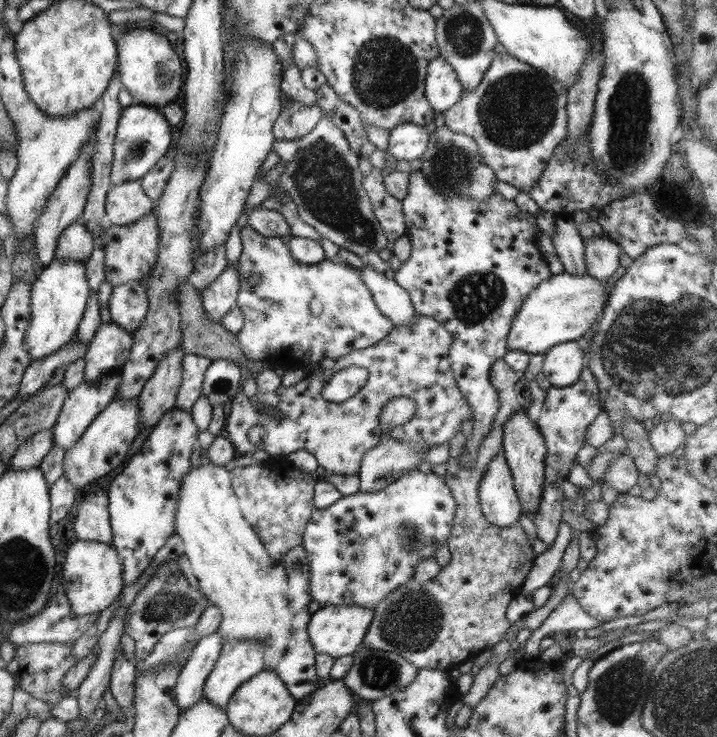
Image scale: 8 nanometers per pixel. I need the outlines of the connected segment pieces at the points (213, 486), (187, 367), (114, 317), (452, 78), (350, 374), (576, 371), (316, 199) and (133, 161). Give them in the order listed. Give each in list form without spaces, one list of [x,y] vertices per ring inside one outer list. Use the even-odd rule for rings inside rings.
[[[211,463],[207,464],[205,467],[197,466],[192,468],[181,481],[179,485],[179,493],[177,493],[177,507],[175,511],[174,518],[174,532],[181,539],[183,543],[183,553],[187,560],[190,562],[190,569],[192,570],[193,576],[197,579],[197,584],[199,585],[200,592],[204,594],[204,597],[208,600],[209,604],[213,605],[217,610],[219,610],[220,621],[218,628],[216,630],[217,635],[223,639],[223,642],[231,641],[249,641],[254,642],[260,646],[263,651],[263,668],[262,670],[268,670],[268,672],[274,671],[276,666],[279,664],[280,659],[283,656],[284,650],[286,649],[287,643],[289,642],[289,637],[293,635],[292,623],[292,612],[290,611],[290,602],[288,597],[288,584],[287,575],[285,574],[285,567],[280,561],[276,561],[271,558],[271,555],[265,550],[263,544],[261,544],[260,537],[258,537],[254,530],[246,523],[246,520],[242,517],[241,511],[239,510],[239,503],[237,503],[237,497],[233,495],[231,491],[230,476],[224,468],[215,466]]]
[[[185,354],[181,358],[181,384],[177,390],[173,408],[183,410],[191,416],[191,406],[201,394],[203,373],[211,361],[203,356]]]
[[[140,281],[113,286],[108,300],[110,322],[132,334],[143,320],[147,305],[146,292]]]
[[[437,56],[427,63],[424,97],[428,100],[429,108],[435,114],[452,108],[463,92],[465,90],[458,81],[455,71],[443,58]]]
[[[345,367],[329,379],[323,390],[321,398],[327,402],[340,404],[345,400],[351,399],[366,384],[367,370],[362,367]]]
[[[562,342],[551,346],[543,356],[540,373],[547,377],[551,387],[571,387],[577,383],[584,369],[584,354],[579,342]]]
[[[322,113],[315,126],[297,141],[297,145],[299,148],[295,158],[286,163],[285,172],[274,186],[260,178],[273,164],[280,161],[273,148],[255,174],[253,184],[261,182],[263,194],[273,187],[287,191],[295,203],[301,222],[311,226],[319,236],[327,238],[338,248],[345,248],[362,259],[367,252],[383,250],[388,240],[362,187],[363,177],[357,167],[358,157],[351,153],[345,135],[334,125],[332,116]]]
[[[133,104],[121,109],[113,139],[113,160],[109,165],[110,184],[140,179],[171,146],[171,129],[157,108]]]

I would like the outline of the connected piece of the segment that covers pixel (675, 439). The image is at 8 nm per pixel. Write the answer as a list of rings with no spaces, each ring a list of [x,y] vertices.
[[[675,419],[669,422],[661,421],[657,426],[653,426],[647,439],[649,439],[651,450],[654,450],[657,457],[671,455],[676,448],[684,445],[683,429],[680,422]]]

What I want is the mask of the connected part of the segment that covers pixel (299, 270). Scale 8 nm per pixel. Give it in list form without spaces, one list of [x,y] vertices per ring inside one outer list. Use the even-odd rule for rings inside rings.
[[[249,225],[240,229],[242,251],[236,263],[239,290],[236,306],[243,313],[244,323],[236,334],[243,355],[247,360],[267,362],[273,366],[283,366],[286,370],[305,369],[305,363],[319,363],[325,357],[337,362],[341,356],[351,351],[362,350],[377,344],[393,328],[392,322],[385,318],[375,306],[369,291],[360,281],[357,270],[338,259],[323,259],[313,265],[306,265],[293,258],[290,250],[279,237],[257,234]],[[249,274],[257,274],[259,283],[250,285],[246,281]]]

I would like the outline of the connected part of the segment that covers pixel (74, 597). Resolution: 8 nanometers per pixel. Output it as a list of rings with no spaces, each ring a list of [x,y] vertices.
[[[77,539],[69,546],[62,569],[60,590],[64,594],[73,616],[87,616],[105,610],[122,590],[119,557],[110,544]]]

